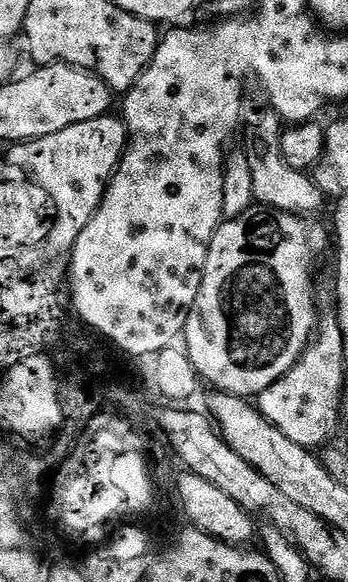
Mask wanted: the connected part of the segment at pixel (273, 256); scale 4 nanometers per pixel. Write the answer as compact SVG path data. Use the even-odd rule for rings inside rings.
M250 211L233 221L222 220L221 226L215 231L215 235L211 239L211 247L207 251L207 263L203 271L203 283L199 287L199 299L195 299L195 307L187 319L187 327L183 334L183 348L189 354L191 363L195 363L195 371L206 386L214 385L212 387L214 390L234 393L235 396L246 399L260 395L267 387L271 387L271 383L275 383L280 377L287 375L287 371L291 371L295 367L295 363L301 358L303 351L309 346L309 342L313 340L319 320L319 308L317 309L315 305L313 295L313 272L316 271L317 260L320 259L323 249L327 245L327 235L311 221L314 220L296 213Z

